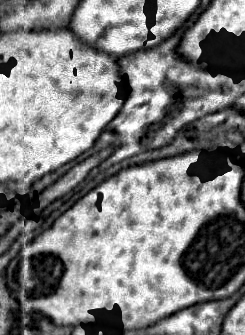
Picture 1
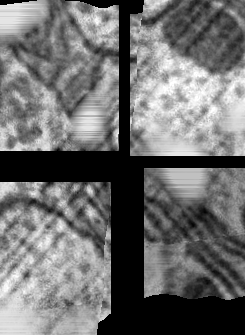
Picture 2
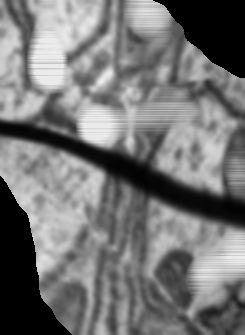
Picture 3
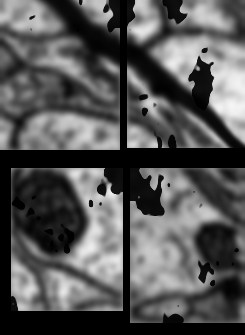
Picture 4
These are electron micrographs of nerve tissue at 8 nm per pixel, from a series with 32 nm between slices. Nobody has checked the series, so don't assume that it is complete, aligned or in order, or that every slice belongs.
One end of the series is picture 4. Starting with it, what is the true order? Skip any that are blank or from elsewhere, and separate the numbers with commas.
4, 1, 3, 2

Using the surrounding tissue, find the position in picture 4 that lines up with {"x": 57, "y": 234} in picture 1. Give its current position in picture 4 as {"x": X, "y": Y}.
{"x": 208, "y": 208}

